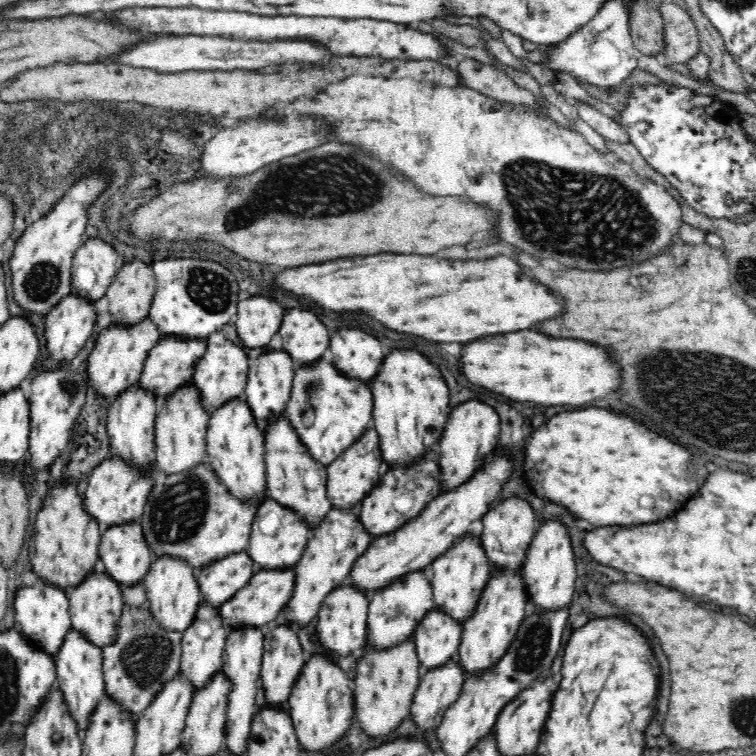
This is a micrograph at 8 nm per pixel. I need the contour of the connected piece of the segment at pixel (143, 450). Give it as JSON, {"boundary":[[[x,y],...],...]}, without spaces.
{"boundary":[[[140,387],[128,389],[115,403],[108,408],[106,427],[108,433],[110,457],[119,458],[132,473],[140,474],[144,479],[152,480],[154,472],[160,471],[157,466],[155,441],[155,408],[156,400],[150,393],[144,393]]]}

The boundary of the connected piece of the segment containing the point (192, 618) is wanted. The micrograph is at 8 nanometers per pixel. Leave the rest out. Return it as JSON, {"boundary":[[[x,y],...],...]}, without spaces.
{"boundary":[[[160,557],[153,561],[151,569],[144,577],[144,588],[148,600],[148,613],[152,623],[166,633],[186,632],[195,625],[198,618],[198,609],[203,602],[194,570],[190,569],[184,561],[176,561],[170,557]]]}

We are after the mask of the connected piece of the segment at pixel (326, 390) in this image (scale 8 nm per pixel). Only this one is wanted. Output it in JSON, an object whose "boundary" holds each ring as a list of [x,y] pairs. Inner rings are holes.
{"boundary":[[[324,359],[312,369],[296,369],[285,417],[312,460],[327,467],[372,428],[371,388],[344,379]]]}

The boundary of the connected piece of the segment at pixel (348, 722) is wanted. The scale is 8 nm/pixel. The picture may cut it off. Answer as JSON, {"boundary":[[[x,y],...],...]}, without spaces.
{"boundary":[[[324,655],[308,659],[304,672],[290,697],[289,717],[304,750],[324,754],[338,746],[356,720],[356,700],[348,686],[349,676]]]}

